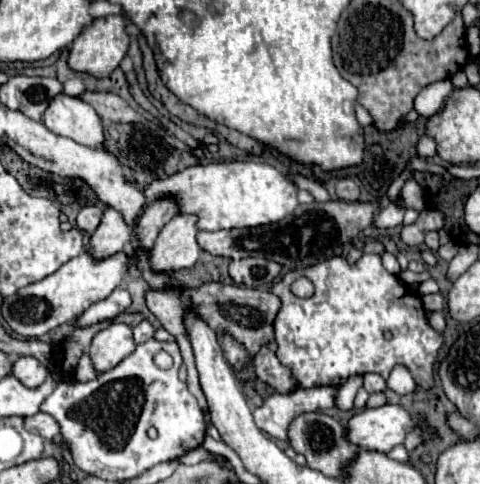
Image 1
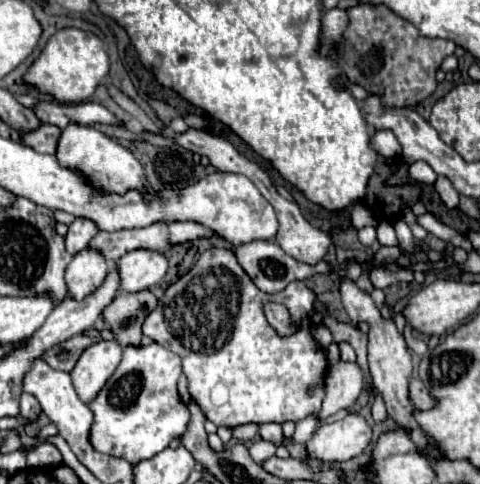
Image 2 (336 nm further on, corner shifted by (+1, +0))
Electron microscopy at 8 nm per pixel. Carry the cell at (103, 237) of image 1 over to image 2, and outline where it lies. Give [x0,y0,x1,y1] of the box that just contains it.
[65,248,109,300]

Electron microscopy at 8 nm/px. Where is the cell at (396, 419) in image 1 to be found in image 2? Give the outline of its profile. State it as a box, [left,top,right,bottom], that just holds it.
[305,414,371,464]

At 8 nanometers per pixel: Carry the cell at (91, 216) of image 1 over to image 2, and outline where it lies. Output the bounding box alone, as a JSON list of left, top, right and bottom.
[65,218,99,254]

